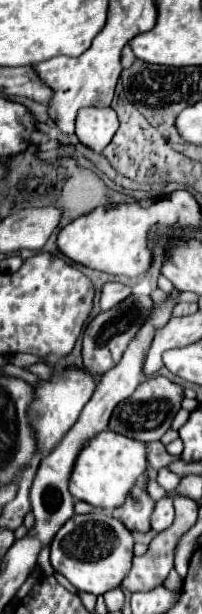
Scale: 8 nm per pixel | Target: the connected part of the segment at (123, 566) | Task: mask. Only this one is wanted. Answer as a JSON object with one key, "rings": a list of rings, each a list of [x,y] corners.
{"rings":[[[102,512],[92,514],[74,514],[54,536],[50,544],[50,562],[54,570],[66,576],[78,590],[104,594],[110,588],[118,588],[130,570],[134,540],[130,530],[120,524],[120,520],[110,518]]]}

